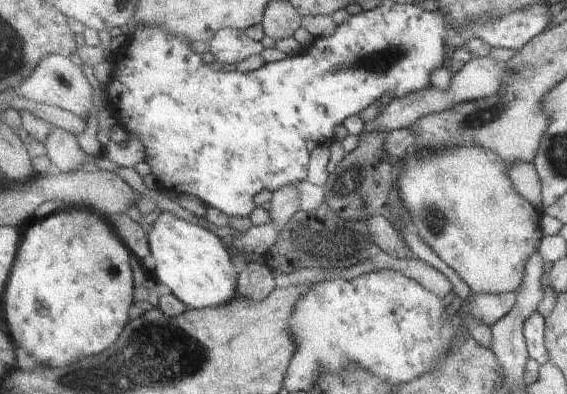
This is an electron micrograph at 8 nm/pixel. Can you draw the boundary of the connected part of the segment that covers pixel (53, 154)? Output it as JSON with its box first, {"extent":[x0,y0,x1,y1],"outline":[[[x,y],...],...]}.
{"extent":[44,127,89,172],"outline":[[[54,127],[44,145],[50,161],[59,171],[78,172],[89,168],[89,156],[80,147],[77,136],[72,132]]]}

